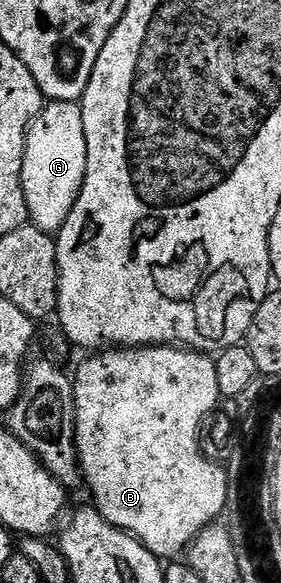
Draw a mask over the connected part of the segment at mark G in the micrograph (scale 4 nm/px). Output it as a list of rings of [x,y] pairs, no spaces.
[[[67,98],[48,103],[27,129],[27,145],[23,151],[21,193],[27,204],[26,215],[30,223],[42,232],[58,233],[60,226],[69,218],[79,197],[83,180],[89,174],[87,159],[87,134],[84,109]]]

